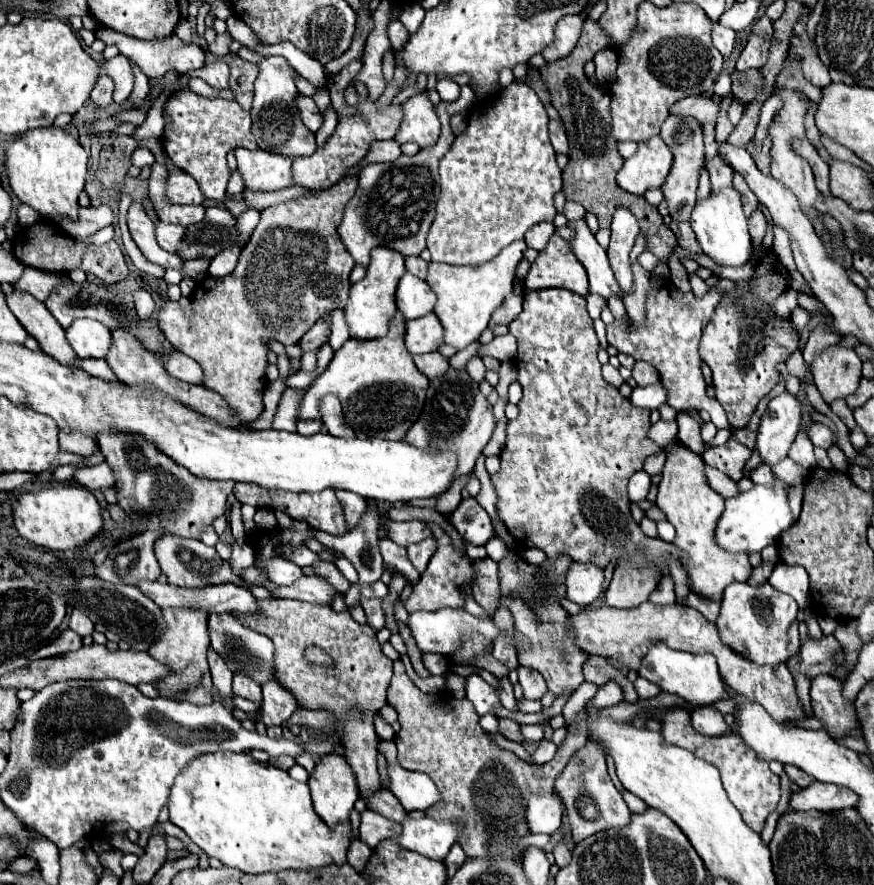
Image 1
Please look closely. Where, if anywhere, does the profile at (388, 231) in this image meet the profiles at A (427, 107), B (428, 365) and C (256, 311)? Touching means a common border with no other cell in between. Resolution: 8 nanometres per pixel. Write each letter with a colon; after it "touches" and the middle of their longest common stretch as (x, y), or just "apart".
A: touches (440, 128)
B: apart
C: touches (340, 223)

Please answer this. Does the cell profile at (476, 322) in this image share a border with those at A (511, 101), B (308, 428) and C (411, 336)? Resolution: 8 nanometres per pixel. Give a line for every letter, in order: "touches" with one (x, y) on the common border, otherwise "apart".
A: touches (481, 262)
B: apart
C: touches (441, 325)

